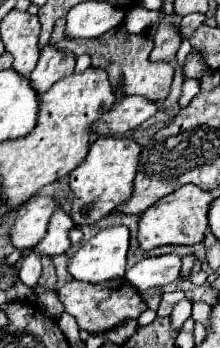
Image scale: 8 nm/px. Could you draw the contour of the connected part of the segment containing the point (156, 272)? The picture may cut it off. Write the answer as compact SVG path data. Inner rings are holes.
M161 255L161 257L147 257L139 261L135 267L127 269L125 279L139 291L145 293L151 287L163 287L179 279L181 271L181 257L179 255Z

